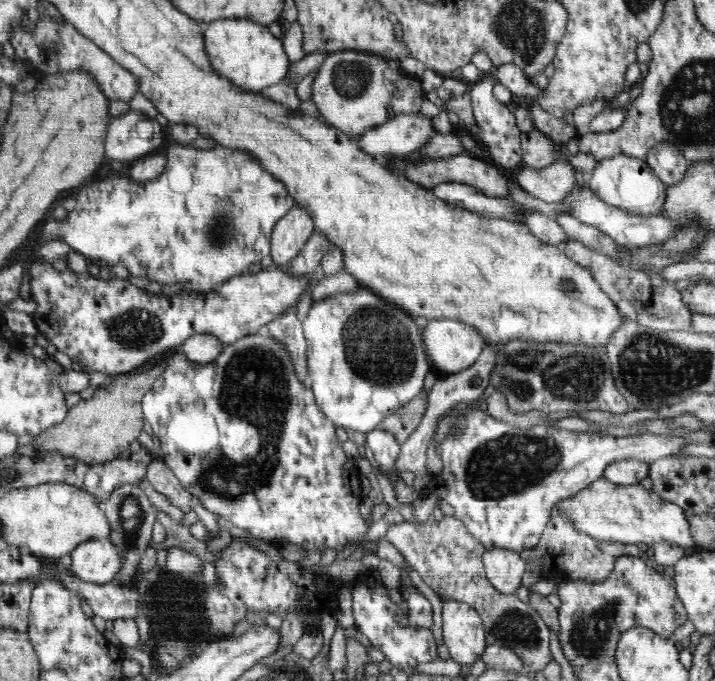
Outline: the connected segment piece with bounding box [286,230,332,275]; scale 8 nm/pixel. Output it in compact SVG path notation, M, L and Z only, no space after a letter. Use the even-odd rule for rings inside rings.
M315 230L306 241L302 250L286 265L286 269L294 275L305 275L318 268L324 253L332 248L331 242L325 234Z

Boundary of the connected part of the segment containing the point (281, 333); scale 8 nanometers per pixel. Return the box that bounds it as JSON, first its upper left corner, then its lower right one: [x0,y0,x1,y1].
[262,306,310,385]

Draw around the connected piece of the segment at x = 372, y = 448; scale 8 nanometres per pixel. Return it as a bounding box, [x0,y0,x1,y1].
[365,429,401,478]

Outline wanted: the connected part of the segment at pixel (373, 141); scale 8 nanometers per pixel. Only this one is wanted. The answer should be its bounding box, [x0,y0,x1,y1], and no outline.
[357,112,437,161]

